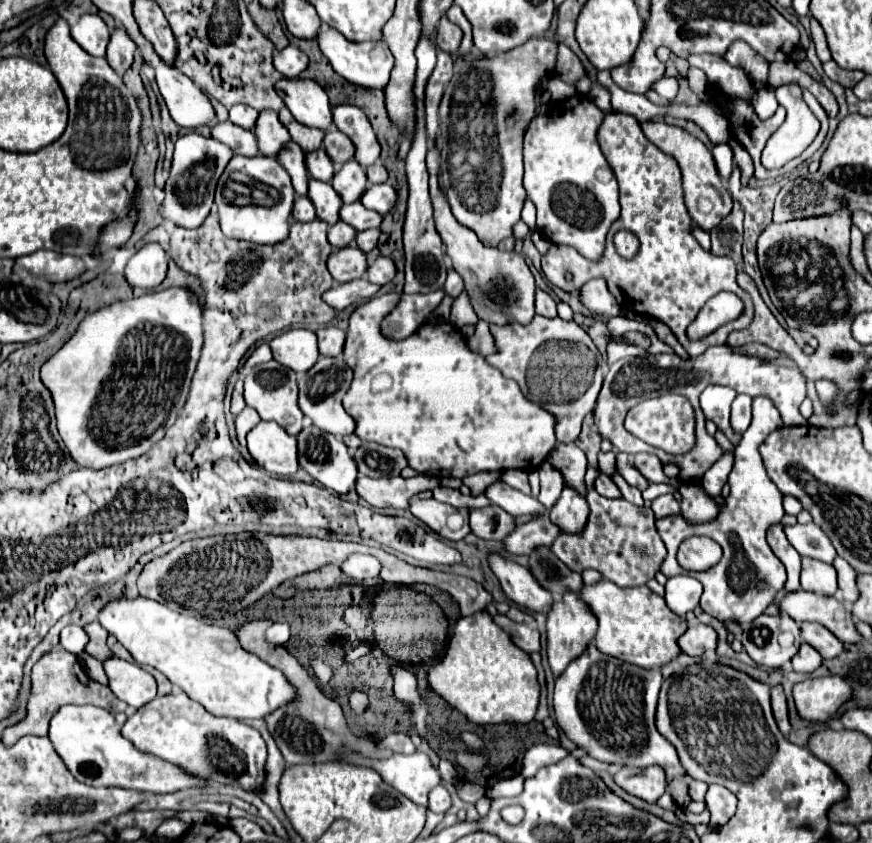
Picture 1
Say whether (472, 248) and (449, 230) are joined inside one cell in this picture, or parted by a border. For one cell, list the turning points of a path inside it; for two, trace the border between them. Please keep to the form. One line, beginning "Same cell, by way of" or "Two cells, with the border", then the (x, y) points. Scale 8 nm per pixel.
Same cell, by way of (464, 236)

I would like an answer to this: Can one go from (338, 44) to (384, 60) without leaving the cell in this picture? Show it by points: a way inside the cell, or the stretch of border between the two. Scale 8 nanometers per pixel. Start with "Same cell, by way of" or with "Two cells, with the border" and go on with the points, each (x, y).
Same cell, by way of (356, 60), (376, 63)

